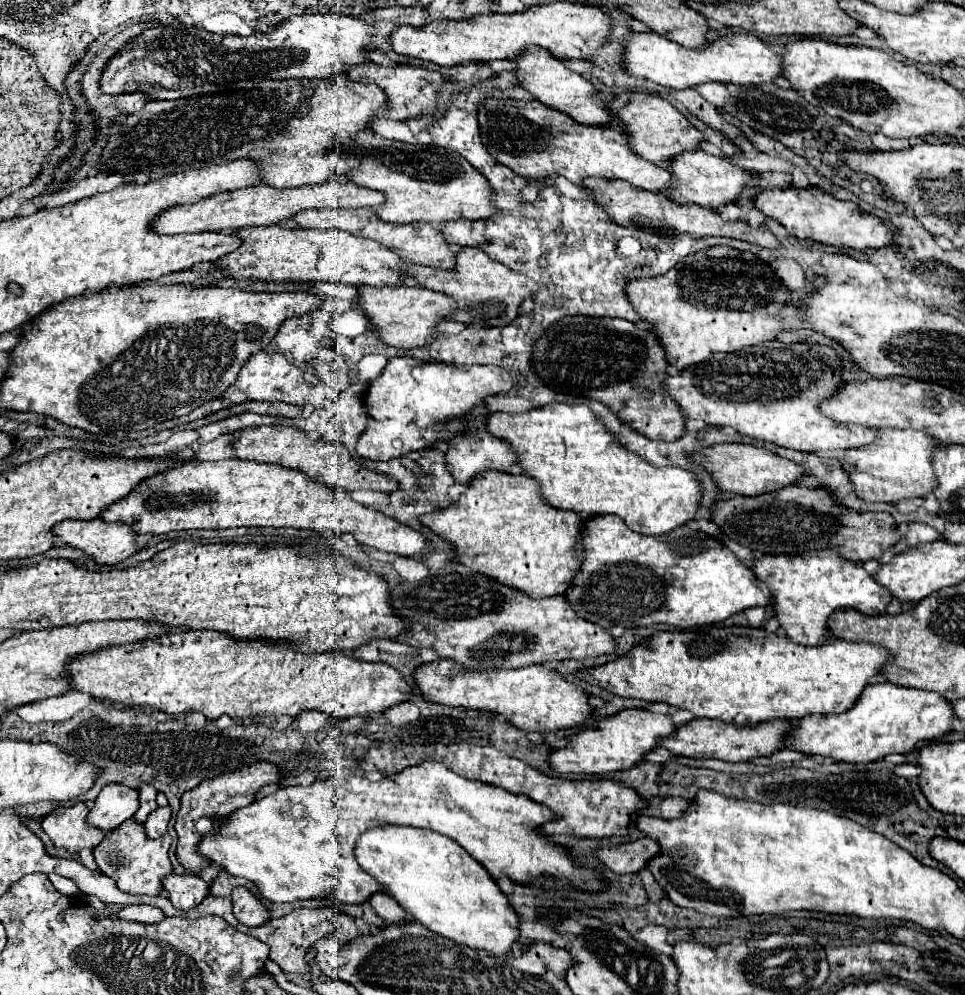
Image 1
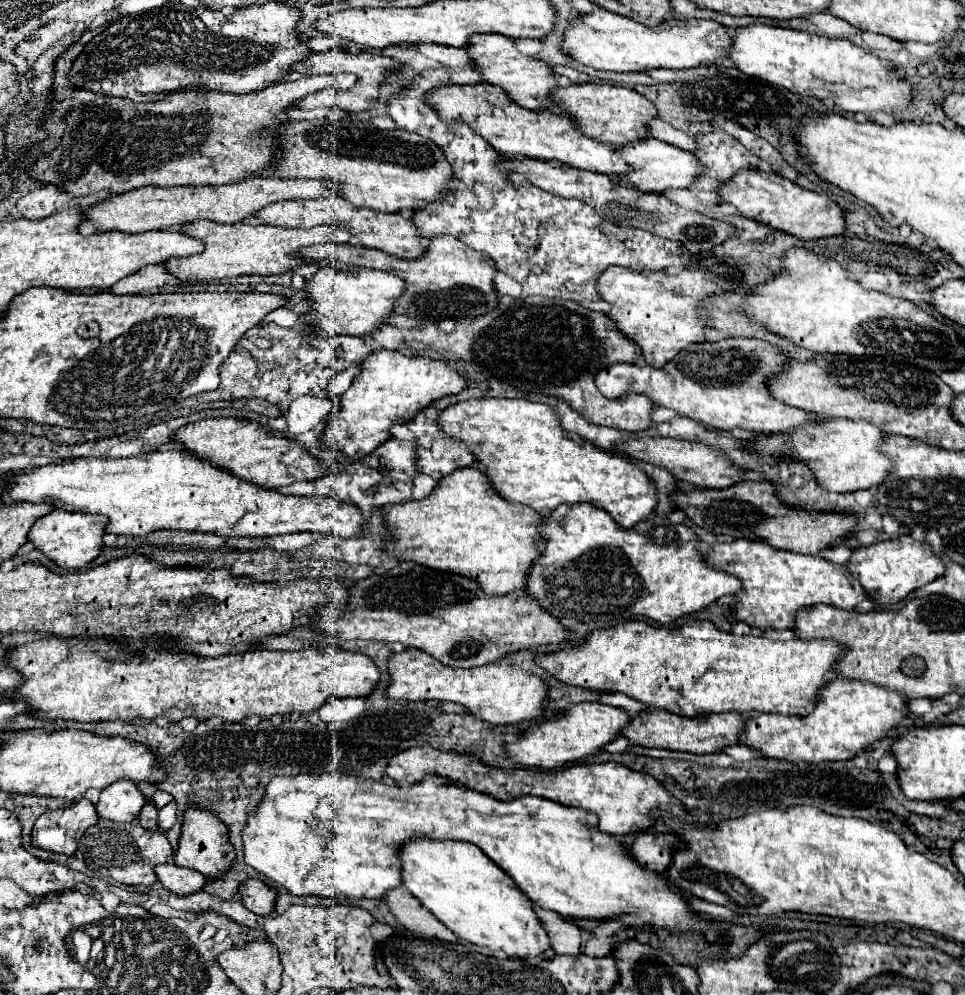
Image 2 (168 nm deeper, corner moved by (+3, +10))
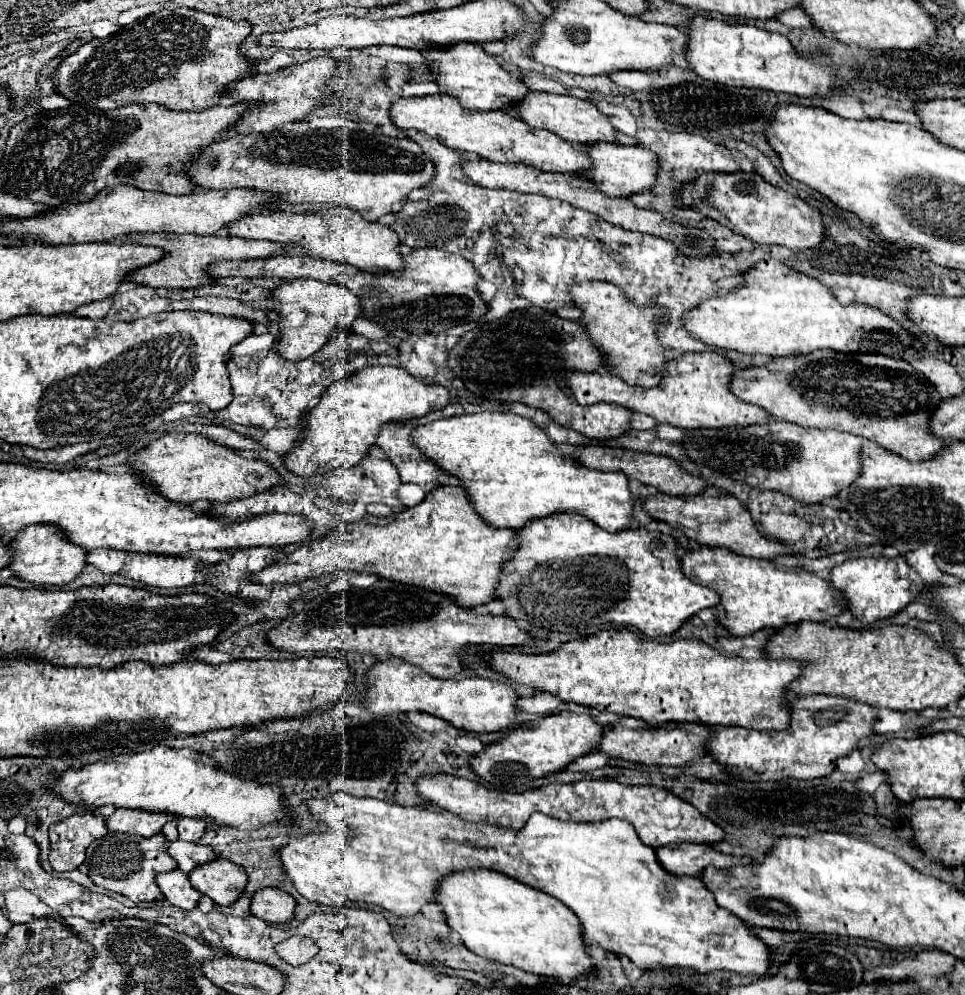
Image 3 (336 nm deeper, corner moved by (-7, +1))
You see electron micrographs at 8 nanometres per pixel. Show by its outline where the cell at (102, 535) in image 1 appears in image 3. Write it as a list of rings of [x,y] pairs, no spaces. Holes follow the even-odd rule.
[[[30,525],[12,539],[14,559],[8,565],[20,579],[42,585],[68,585],[86,567],[86,551],[74,545],[58,525]]]

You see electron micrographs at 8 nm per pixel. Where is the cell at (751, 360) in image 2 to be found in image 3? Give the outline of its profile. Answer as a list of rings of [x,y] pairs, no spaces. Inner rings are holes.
[[[708,351],[708,353],[684,353],[682,357],[668,361],[660,385],[650,389],[628,385],[624,379],[610,375],[608,371],[570,373],[568,381],[570,381],[570,387],[574,389],[574,397],[578,397],[578,403],[582,405],[616,403],[616,405],[628,407],[630,411],[646,413],[656,421],[670,423],[674,427],[726,429],[726,427],[770,423],[770,415],[764,409],[732,395],[730,383],[736,371],[738,371],[736,365],[728,357],[716,351]]]

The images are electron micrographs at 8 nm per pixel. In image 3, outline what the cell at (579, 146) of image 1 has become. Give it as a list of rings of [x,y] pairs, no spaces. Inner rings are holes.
[[[424,95],[424,97],[400,99],[392,105],[390,115],[394,125],[400,129],[418,129],[452,149],[476,153],[482,159],[488,159],[494,163],[526,163],[554,173],[556,171],[580,173],[580,171],[592,169],[592,161],[588,153],[564,141],[562,137],[546,129],[534,129],[526,121],[506,111],[466,109],[452,95]]]

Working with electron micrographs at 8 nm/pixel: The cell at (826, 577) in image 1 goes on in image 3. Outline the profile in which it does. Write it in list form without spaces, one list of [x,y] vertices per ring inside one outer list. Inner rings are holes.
[[[702,547],[682,557],[682,571],[700,585],[720,593],[720,623],[736,637],[752,635],[760,629],[782,629],[800,621],[828,621],[848,611],[844,597],[828,579],[810,571],[774,565],[768,559],[742,557],[724,547]]]

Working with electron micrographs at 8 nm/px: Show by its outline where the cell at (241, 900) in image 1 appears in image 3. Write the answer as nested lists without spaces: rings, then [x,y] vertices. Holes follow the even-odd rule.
[[[260,889],[252,895],[250,913],[272,925],[282,925],[294,917],[294,907],[296,901],[290,893],[280,889]]]

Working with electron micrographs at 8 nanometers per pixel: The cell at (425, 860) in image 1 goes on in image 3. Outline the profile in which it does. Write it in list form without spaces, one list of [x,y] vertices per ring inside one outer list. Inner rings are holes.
[[[484,867],[452,871],[438,881],[436,903],[442,905],[448,927],[460,935],[470,951],[484,959],[560,979],[576,979],[580,973],[590,973],[594,967],[584,955],[576,915],[558,899],[510,879],[504,873]]]

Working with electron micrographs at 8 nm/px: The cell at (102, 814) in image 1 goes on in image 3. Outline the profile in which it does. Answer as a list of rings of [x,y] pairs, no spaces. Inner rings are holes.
[[[116,809],[106,819],[106,825],[114,833],[152,837],[154,833],[160,833],[172,817],[174,815],[170,813],[146,813],[144,809]]]

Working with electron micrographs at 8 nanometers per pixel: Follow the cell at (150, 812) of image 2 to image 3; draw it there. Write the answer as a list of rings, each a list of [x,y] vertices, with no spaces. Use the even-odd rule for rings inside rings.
[[[168,841],[168,853],[178,861],[178,869],[184,873],[190,873],[196,865],[216,859],[212,849],[206,849],[204,845],[184,845],[182,841]]]

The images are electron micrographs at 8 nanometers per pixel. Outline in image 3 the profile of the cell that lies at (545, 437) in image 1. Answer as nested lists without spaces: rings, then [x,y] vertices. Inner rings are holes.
[[[482,411],[472,415],[440,419],[414,429],[414,441],[426,457],[430,457],[450,475],[462,479],[462,487],[468,491],[474,509],[494,527],[520,529],[530,521],[560,511],[580,513],[610,533],[620,533],[632,525],[636,497],[630,491],[628,477],[624,477],[624,473],[620,471],[606,473],[574,461],[574,457],[568,457],[562,451],[558,451],[558,445],[546,435],[546,431],[528,417],[520,417],[516,413]]]

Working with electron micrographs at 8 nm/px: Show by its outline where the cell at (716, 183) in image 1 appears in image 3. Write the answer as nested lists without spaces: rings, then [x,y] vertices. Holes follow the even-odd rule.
[[[594,143],[588,149],[588,155],[592,157],[594,165],[588,173],[582,173],[582,177],[592,179],[602,193],[610,197],[632,197],[640,191],[650,191],[656,185],[658,173],[660,173],[660,159],[656,153],[640,147],[640,145],[618,145],[618,143]]]

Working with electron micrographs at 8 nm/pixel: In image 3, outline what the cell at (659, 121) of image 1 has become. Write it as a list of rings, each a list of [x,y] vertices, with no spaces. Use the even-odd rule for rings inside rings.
[[[530,93],[526,101],[522,101],[522,109],[514,109],[514,115],[528,121],[532,127],[542,127],[558,137],[564,137],[576,145],[592,145],[592,143],[618,143],[618,129],[610,123],[610,117],[604,115],[596,103],[588,99],[578,99],[572,95],[552,95],[552,93]]]

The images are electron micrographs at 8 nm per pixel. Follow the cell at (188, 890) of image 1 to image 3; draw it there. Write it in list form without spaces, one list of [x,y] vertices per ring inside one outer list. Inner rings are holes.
[[[174,869],[170,873],[160,873],[156,877],[156,883],[160,887],[160,891],[164,893],[164,897],[180,907],[180,909],[194,909],[198,899],[200,899],[200,893],[190,885],[190,879],[186,873],[182,873],[180,869]]]

